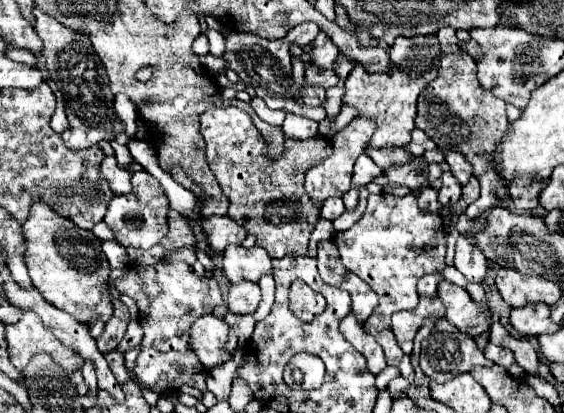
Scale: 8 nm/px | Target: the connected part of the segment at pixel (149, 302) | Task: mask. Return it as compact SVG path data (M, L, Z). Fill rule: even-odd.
M158 261L148 267L128 267L114 285L120 293L130 295L140 309L140 325L144 329L142 353L136 361L136 377L156 393L192 385L206 393L206 369L198 363L190 347L190 323L198 315L210 315L216 305L222 305L222 293L214 279L198 277L186 263Z

